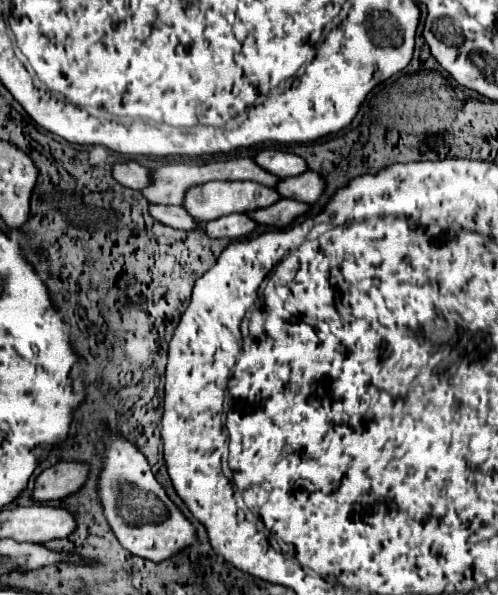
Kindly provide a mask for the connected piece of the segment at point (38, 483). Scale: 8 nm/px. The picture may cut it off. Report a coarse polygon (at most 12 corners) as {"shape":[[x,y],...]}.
{"shape":[[58,462],[36,476],[36,504],[76,492],[88,466]]}

